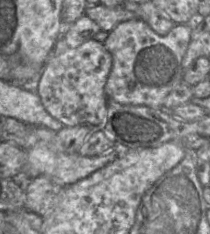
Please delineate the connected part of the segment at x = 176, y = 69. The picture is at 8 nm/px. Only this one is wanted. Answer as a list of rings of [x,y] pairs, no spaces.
[[[140,18],[118,24],[103,43],[113,59],[105,85],[108,99],[123,105],[162,108],[167,95],[183,81],[182,60],[191,35],[188,24],[175,24],[166,35],[159,35]]]

